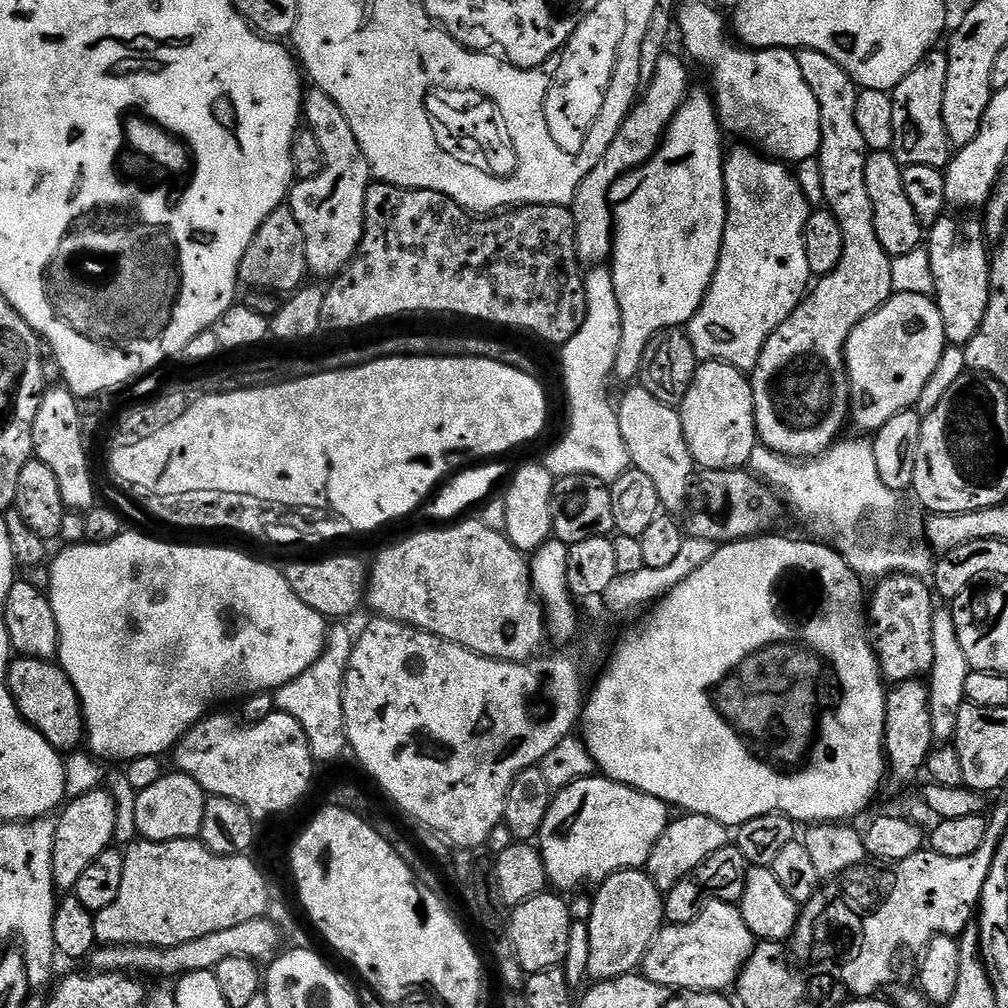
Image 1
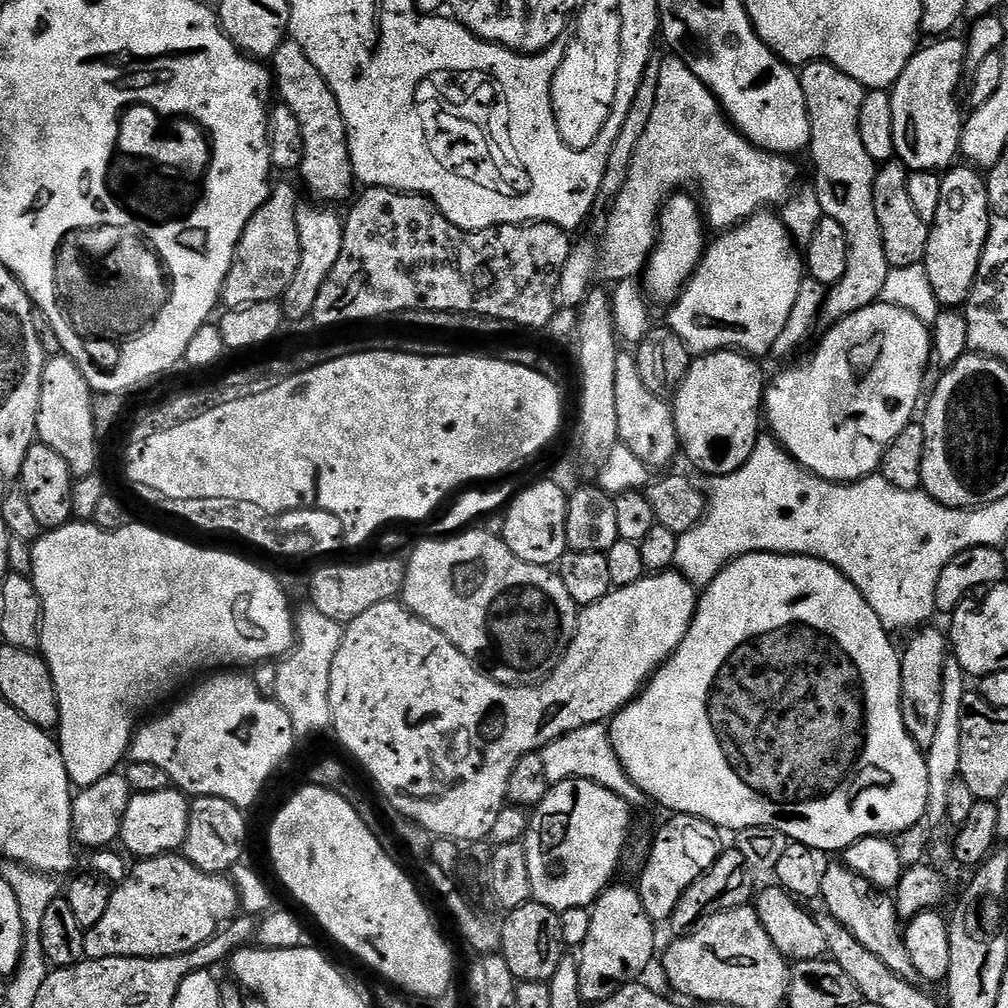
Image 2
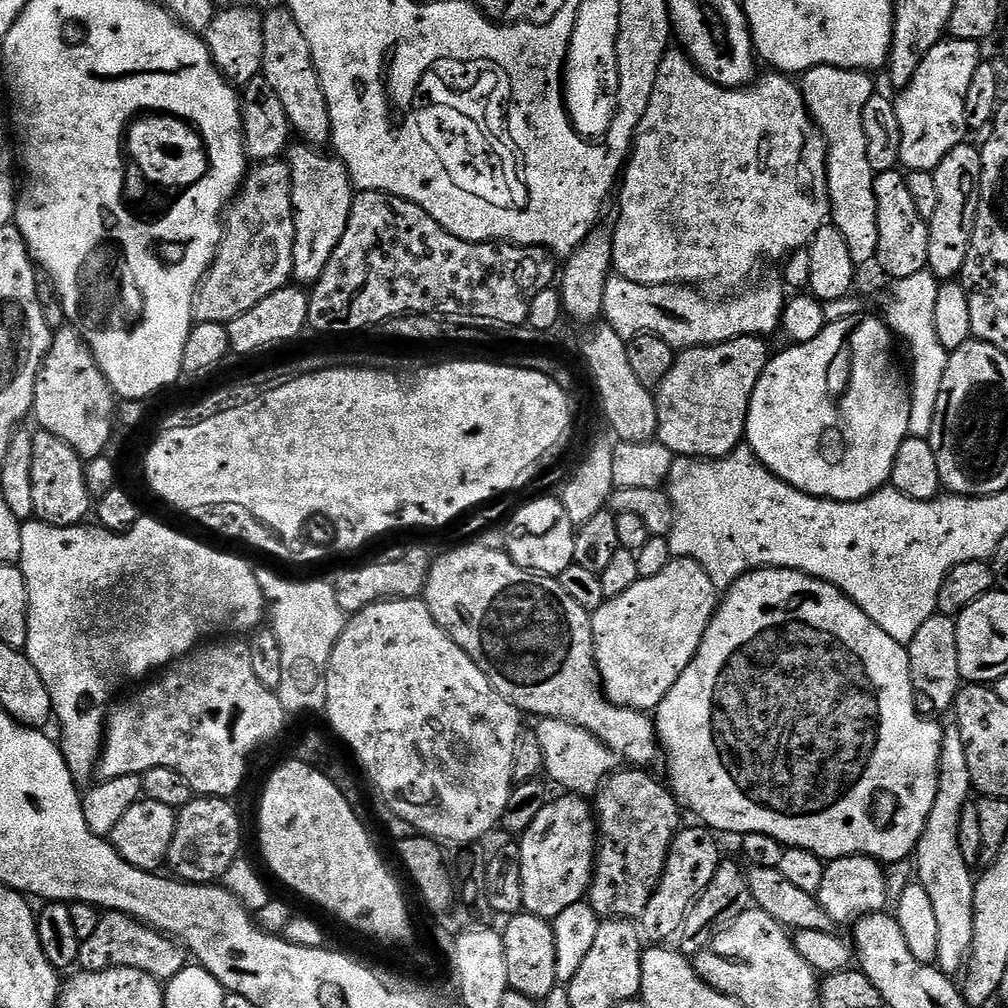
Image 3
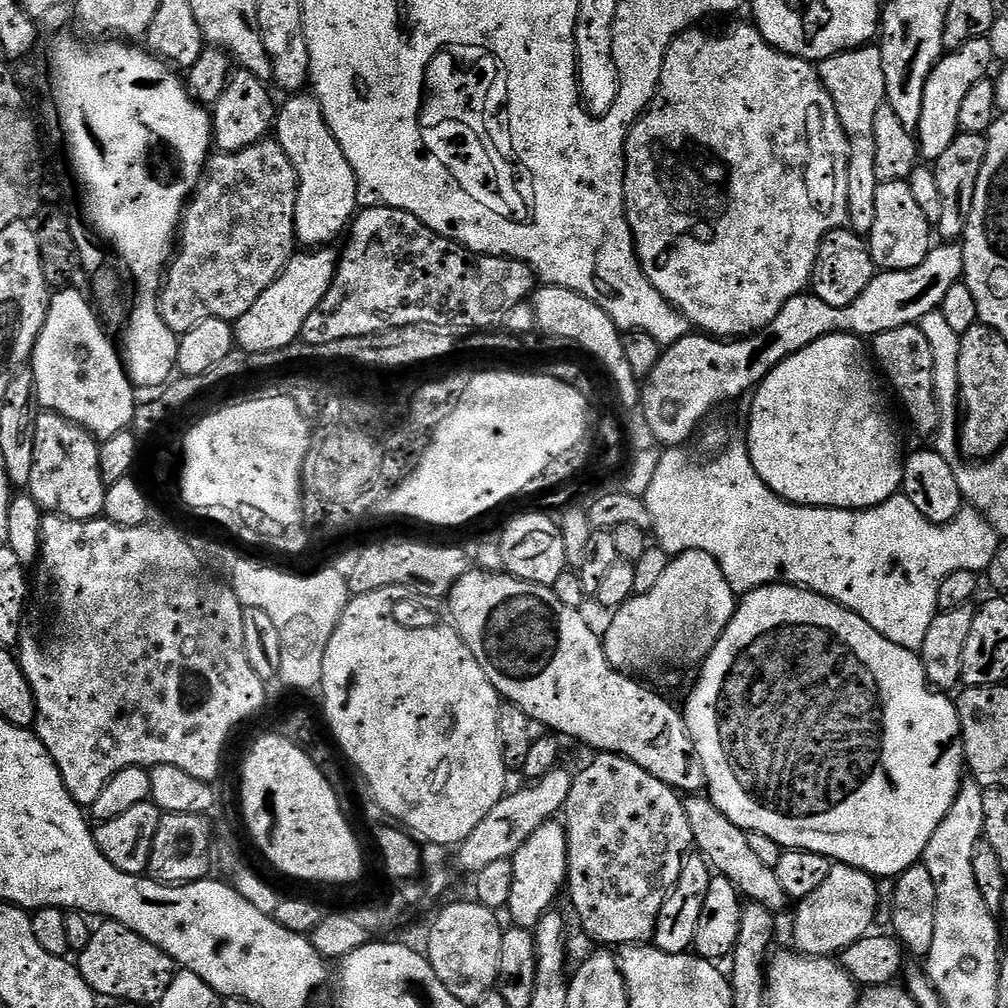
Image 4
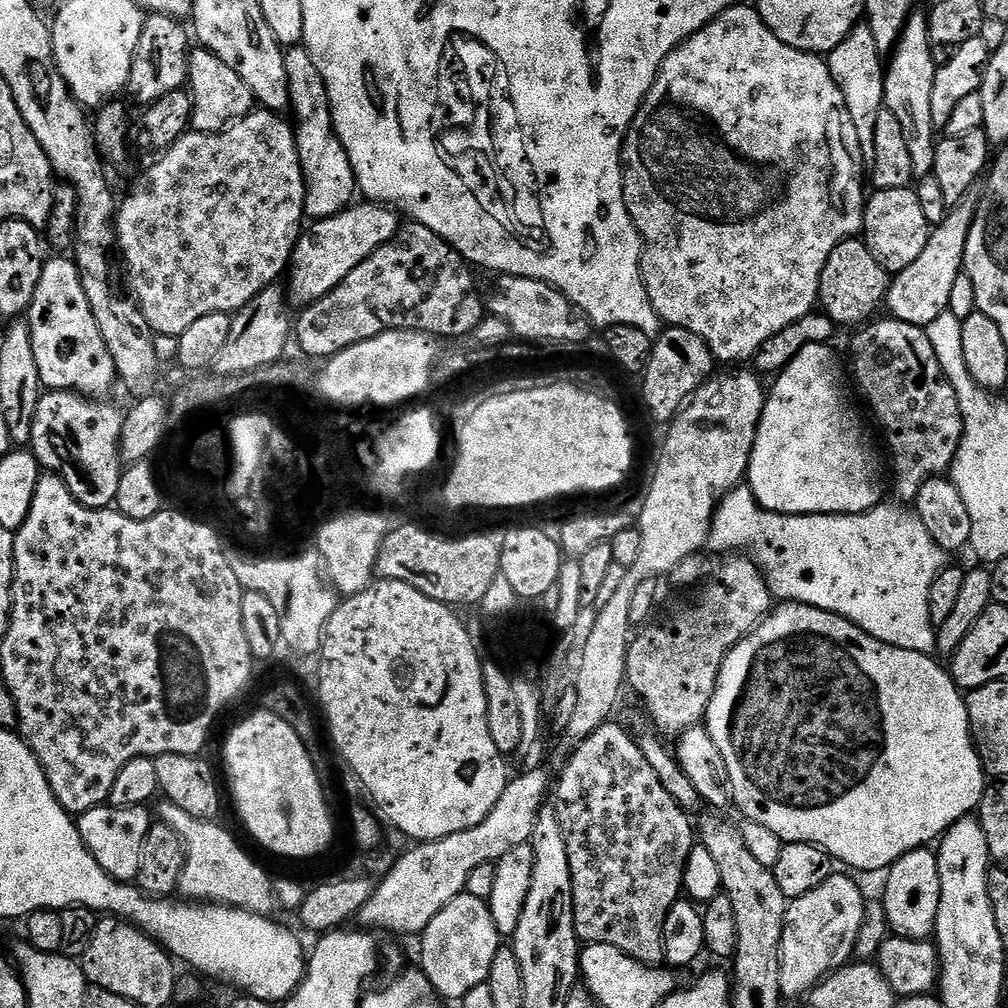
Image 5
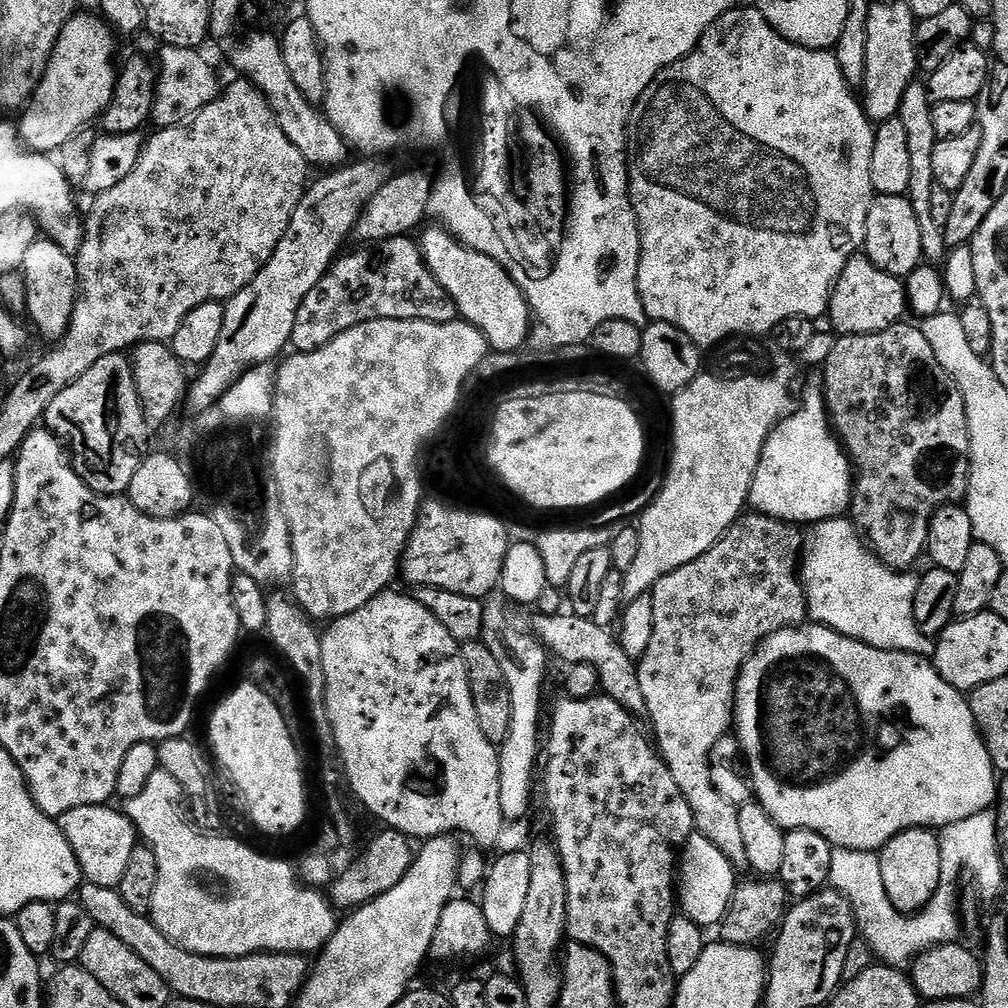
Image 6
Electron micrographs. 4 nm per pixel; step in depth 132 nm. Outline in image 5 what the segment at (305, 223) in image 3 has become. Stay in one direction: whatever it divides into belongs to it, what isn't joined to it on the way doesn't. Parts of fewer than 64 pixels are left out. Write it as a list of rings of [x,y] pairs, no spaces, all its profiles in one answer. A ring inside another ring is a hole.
[[[297,46],[285,51],[284,65],[286,78],[290,82],[288,103],[290,116],[294,121],[296,149],[304,175],[304,215],[313,221],[324,220],[353,203],[358,192],[356,175],[350,166],[350,158],[342,142],[336,137],[336,129],[332,122],[332,104],[328,101],[326,82],[322,74],[318,74],[314,58],[310,58],[307,48]]]

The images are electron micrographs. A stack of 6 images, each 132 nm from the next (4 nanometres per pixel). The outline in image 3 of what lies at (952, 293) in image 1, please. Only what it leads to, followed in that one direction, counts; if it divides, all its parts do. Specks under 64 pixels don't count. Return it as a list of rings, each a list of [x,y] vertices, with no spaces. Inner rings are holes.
[[[971,142],[954,146],[954,150],[950,150],[950,154],[946,154],[942,162],[938,162],[932,177],[938,186],[938,210],[934,210],[934,218],[928,221],[930,254],[927,271],[935,274],[941,282],[952,282],[963,273],[966,254],[972,241],[972,227],[978,214],[982,186],[980,148]]]

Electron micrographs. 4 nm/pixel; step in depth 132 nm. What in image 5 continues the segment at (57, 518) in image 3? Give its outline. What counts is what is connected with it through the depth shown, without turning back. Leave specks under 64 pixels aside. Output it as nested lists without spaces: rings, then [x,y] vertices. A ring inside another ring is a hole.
[[[45,391],[41,395],[36,413],[32,419],[30,450],[36,455],[45,473],[59,476],[70,494],[84,508],[112,508],[116,503],[118,482],[122,471],[120,459],[120,435],[124,425],[125,413],[119,412],[112,404],[104,404],[103,399],[81,396],[79,392]]]

